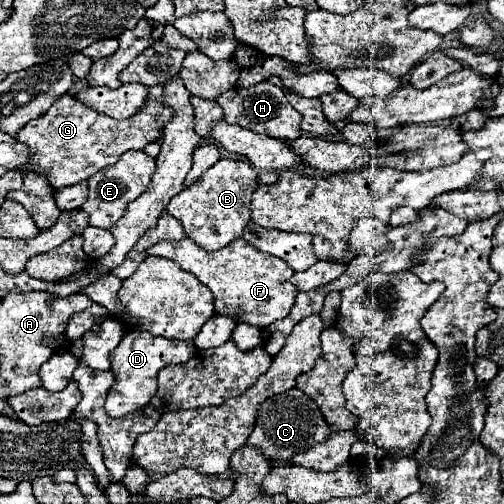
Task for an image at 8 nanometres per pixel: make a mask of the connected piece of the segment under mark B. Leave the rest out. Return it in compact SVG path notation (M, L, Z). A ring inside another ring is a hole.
M221 159L191 187L177 193L169 205L167 213L181 221L189 239L193 239L205 251L215 251L225 247L229 241L243 235L243 229L251 221L251 195L259 187L257 171L243 161Z

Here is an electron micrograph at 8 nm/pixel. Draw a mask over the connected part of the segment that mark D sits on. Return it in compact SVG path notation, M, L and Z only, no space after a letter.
M129 331L123 335L121 343L111 351L111 371L115 375L115 385L107 393L105 401L105 411L109 417L125 417L141 407L145 407L151 399L151 395L157 391L157 373L165 365L177 365L185 363L193 357L195 353L195 343L193 341L169 341L165 337L155 337L151 333L139 333L139 331Z

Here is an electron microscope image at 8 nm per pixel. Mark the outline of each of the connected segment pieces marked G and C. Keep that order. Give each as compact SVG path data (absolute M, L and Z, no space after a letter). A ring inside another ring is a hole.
M165 85L149 87L149 103L145 103L145 109L141 109L135 117L121 121L85 107L73 95L61 95L45 115L31 119L23 131L17 133L15 139L25 143L31 153L29 163L21 169L45 173L49 183L59 189L89 179L103 167L117 163L125 151L145 149L145 145L161 137L163 127L173 119L173 109L169 109L163 101L163 87Z
M291 389L277 393L259 405L255 429L245 445L257 447L271 461L289 461L293 455L313 447L313 443L323 443L335 431L337 427L329 427L329 423L325 423L317 405L301 389Z

